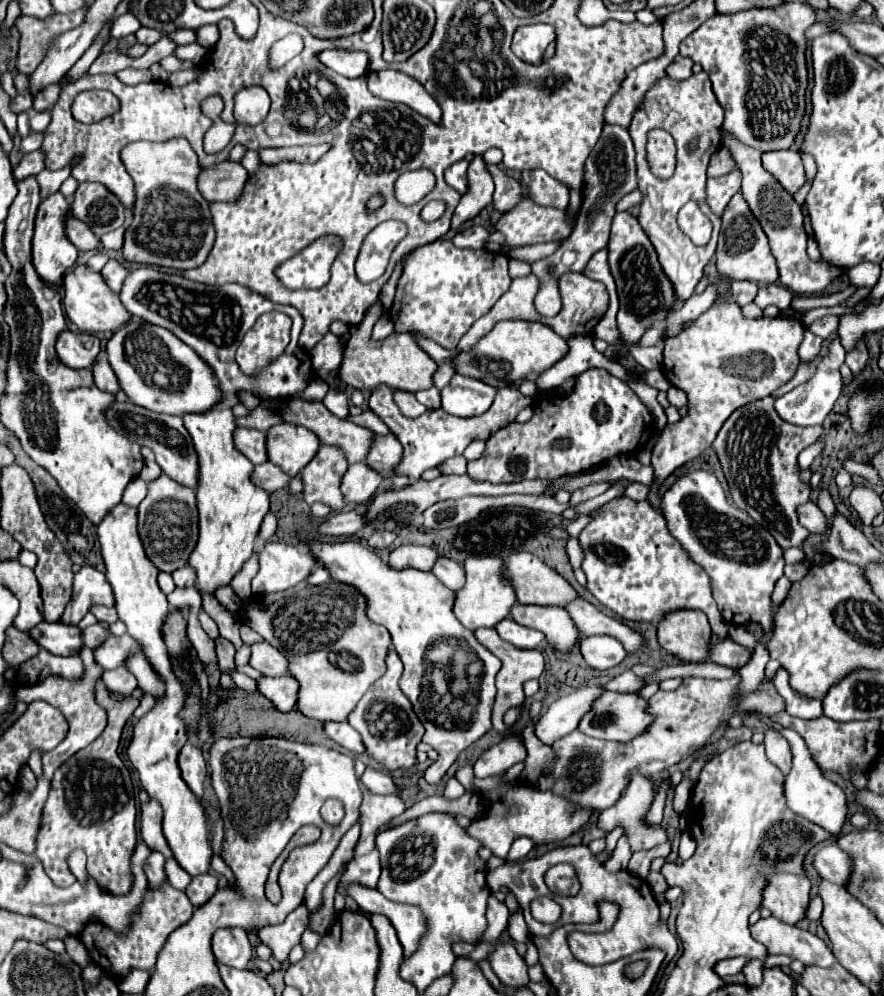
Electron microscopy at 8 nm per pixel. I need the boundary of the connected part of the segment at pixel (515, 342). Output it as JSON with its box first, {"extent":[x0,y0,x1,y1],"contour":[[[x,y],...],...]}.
{"extent":[453,320,569,388],"contour":[[[503,320],[487,336],[483,336],[471,352],[457,354],[453,360],[457,364],[459,374],[479,378],[495,388],[505,388],[507,384],[521,380],[531,372],[549,370],[567,354],[567,350],[569,350],[567,342],[541,322]]]}

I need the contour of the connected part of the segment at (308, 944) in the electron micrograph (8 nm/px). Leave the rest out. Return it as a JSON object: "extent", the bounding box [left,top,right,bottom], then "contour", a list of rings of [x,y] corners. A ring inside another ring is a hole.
{"extent":[301,928,323,952],"contour":[[[309,928],[309,930],[305,930],[305,932],[303,932],[301,946],[305,948],[305,952],[311,952],[311,950],[313,950],[313,948],[319,944],[319,940],[321,940],[321,938],[323,938],[321,934],[317,934],[315,930],[311,930],[311,928]]]}

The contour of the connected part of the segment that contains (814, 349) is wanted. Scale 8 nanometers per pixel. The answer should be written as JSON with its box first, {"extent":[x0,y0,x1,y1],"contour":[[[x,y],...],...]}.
{"extent":[799,326,823,360],"contour":[[[805,326],[805,338],[803,338],[801,346],[799,346],[799,356],[801,356],[801,360],[813,360],[813,358],[819,354],[819,350],[821,350],[821,342],[823,342],[823,338],[815,336],[815,334]]]}

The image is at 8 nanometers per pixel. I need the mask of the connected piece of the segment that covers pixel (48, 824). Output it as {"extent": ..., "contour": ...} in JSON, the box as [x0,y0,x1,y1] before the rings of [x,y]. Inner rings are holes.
{"extent":[35,682,139,894],"contour":[[[103,682],[97,686],[99,704],[107,710],[109,722],[103,734],[85,750],[73,754],[54,773],[50,791],[43,808],[43,830],[39,832],[39,846],[35,856],[43,864],[47,876],[57,886],[71,886],[75,876],[67,866],[67,858],[75,848],[83,848],[87,854],[87,872],[95,882],[111,894],[127,894],[133,884],[131,854],[137,846],[135,828],[135,790],[127,766],[121,762],[117,748],[125,722],[133,716],[139,702],[129,698],[125,702],[111,702],[109,690]]]}

